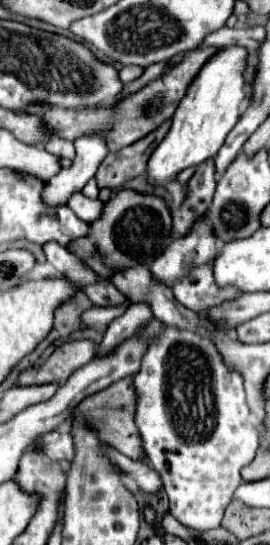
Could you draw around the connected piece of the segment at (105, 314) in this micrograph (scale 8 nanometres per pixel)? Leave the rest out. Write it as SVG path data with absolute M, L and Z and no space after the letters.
M123 305L123 307L109 307L109 309L103 309L103 307L93 307L93 309L89 309L89 311L85 311L83 313L83 323L85 325L109 325L115 317L119 317L119 315L123 315L123 311L127 309L127 305Z

